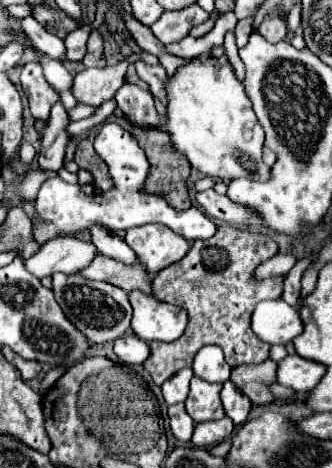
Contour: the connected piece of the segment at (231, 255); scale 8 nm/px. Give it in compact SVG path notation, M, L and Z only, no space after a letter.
M221 224L217 228L217 234L209 240L195 240L189 248L189 252L185 254L185 258L181 258L179 262L167 266L165 270L161 270L155 280L153 280L153 290L155 290L155 298L159 300L165 300L169 304L175 304L175 306L181 306L187 310L187 316L189 316L189 324L183 332L181 338L177 338L175 342L169 342L169 344L155 344L151 342L149 348L151 348L151 354L149 358L143 362L143 368L151 374L153 382L157 386L161 386L167 378L171 378L177 370L185 368L185 366L191 366L193 362L193 356L199 352L199 348L207 346L207 344L215 344L215 346L221 346L223 354L225 354L225 360L229 366L237 366L237 364L247 364L247 362L265 362L267 356L269 356L269 346L259 340L255 336L255 332L251 330L251 314L257 306L257 302L261 300L277 300L281 298L281 292L283 292L283 278L273 278L273 280L261 280L261 284L253 282L253 272L255 268L265 262L267 258L271 258L273 254L277 252L277 244L261 234L261 232L251 232L251 230L239 230L231 224Z

